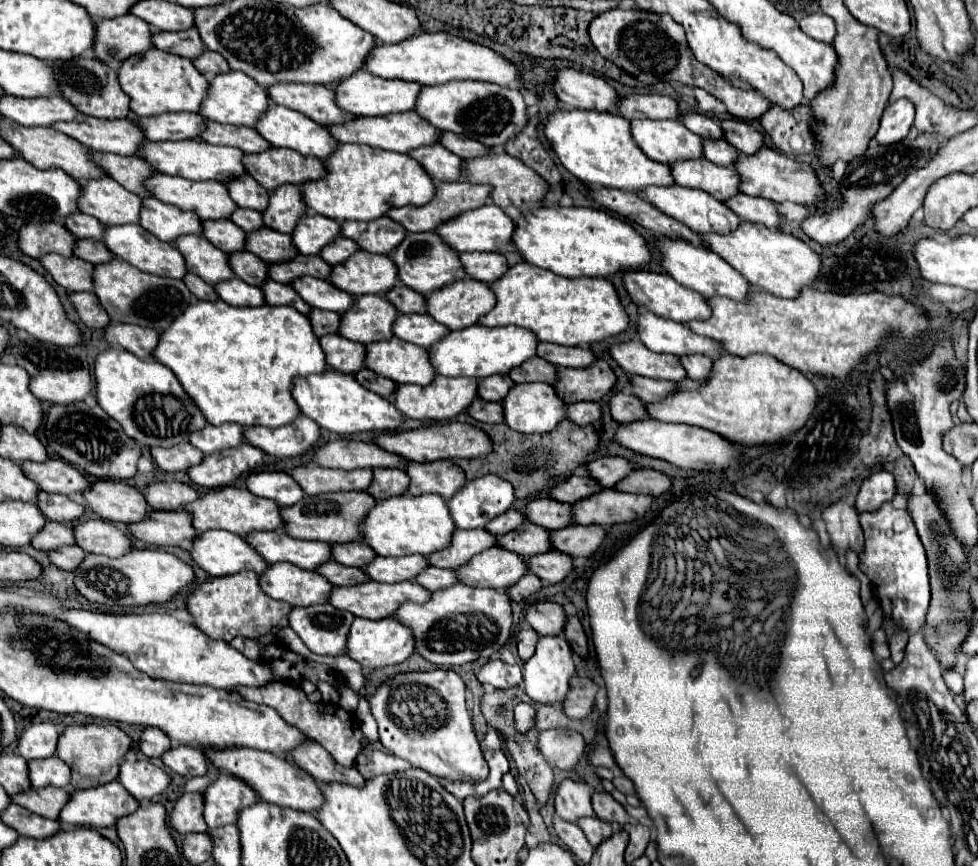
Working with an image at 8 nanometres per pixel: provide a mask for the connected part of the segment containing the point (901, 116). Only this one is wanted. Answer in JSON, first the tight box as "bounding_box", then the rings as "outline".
{"bounding_box":[876,99,914,145],"outline":[[[906,99],[894,101],[884,109],[880,129],[876,133],[876,141],[880,145],[894,145],[906,139],[914,121],[914,105]]]}

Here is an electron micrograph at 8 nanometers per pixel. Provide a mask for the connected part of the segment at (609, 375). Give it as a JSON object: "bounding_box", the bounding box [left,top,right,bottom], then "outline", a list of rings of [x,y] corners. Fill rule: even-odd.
{"bounding_box":[554,359,616,403],"outline":[[[596,359],[584,369],[558,369],[558,381],[554,389],[564,403],[578,401],[598,401],[602,399],[616,383],[616,377],[610,365],[602,359]]]}

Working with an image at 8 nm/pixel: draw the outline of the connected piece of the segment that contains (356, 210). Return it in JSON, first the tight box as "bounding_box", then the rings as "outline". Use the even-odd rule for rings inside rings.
{"bounding_box":[302,145,434,221],"outline":[[[338,145],[324,161],[326,177],[302,185],[302,199],[308,209],[338,221],[370,221],[386,215],[392,207],[424,205],[434,197],[434,183],[424,169],[408,155],[382,151],[368,145]]]}

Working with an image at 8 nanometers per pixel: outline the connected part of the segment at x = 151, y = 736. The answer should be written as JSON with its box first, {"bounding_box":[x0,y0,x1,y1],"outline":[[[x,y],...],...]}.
{"bounding_box":[138,727,170,757],"outline":[[[146,727],[138,745],[146,757],[160,757],[162,753],[166,753],[170,749],[170,739],[164,731],[160,731],[156,727]]]}

